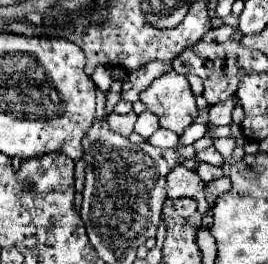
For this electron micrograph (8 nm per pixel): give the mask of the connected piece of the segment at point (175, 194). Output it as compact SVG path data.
M176 165L166 177L166 191L168 191L168 197L172 199L178 199L178 197L196 199L198 211L203 217L207 216L210 207L205 199L204 181L200 181L196 171L188 171L184 165Z

